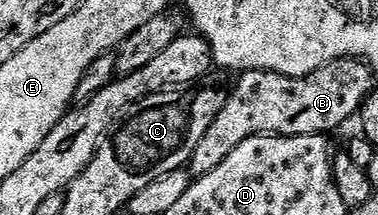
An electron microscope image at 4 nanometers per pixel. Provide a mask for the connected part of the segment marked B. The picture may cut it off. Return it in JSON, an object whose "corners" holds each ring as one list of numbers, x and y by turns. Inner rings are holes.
{"corners":[[351,59,333,61,305,77,284,77,281,73,264,71,245,71,240,77,237,90,228,94,225,106,211,123,207,135,203,135,203,143,195,147,191,162,194,174,209,173,219,167,219,163,223,163,223,159,227,159,227,155,239,147,239,143,252,137,298,137,312,133,329,135,348,117,356,118,361,112,362,105,353,99,351,89]]}

